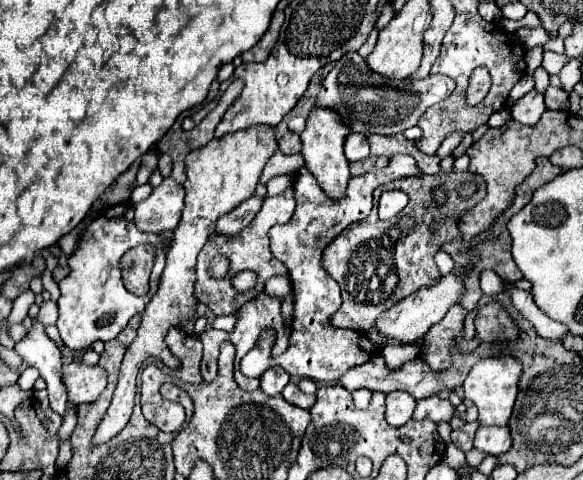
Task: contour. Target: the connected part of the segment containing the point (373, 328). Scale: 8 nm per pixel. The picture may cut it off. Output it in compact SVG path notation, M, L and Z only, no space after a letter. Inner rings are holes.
M469 169L449 173L437 173L437 175L419 175L419 177L405 177L393 183L387 183L385 189L401 189L409 195L409 205L397 213L393 219L381 221L377 217L377 207L371 211L369 217L363 221L357 221L349 225L349 229L341 231L337 239L325 249L323 253L323 267L329 271L329 275L339 283L343 305L341 309L331 317L331 323L341 329L363 329L365 333L378 333L386 344L403 345L396 339L379 333L377 329L377 315L385 313L389 307L393 307L399 299L405 299L407 295L415 293L417 289L425 285L433 285L441 279L441 273L435 265L435 253L441 246L451 240L461 240L463 235L459 231L459 217L469 207L477 205L486 195L486 185L480 175L473 174ZM474 182L477 184L477 193L471 199L461 199L457 195L457 187L461 183ZM443 187L447 201L443 207L437 207L437 201L433 197L433 189ZM437 219L443 221L437 231L429 231L429 223ZM393 275L395 287L393 293L385 293L385 281Z

